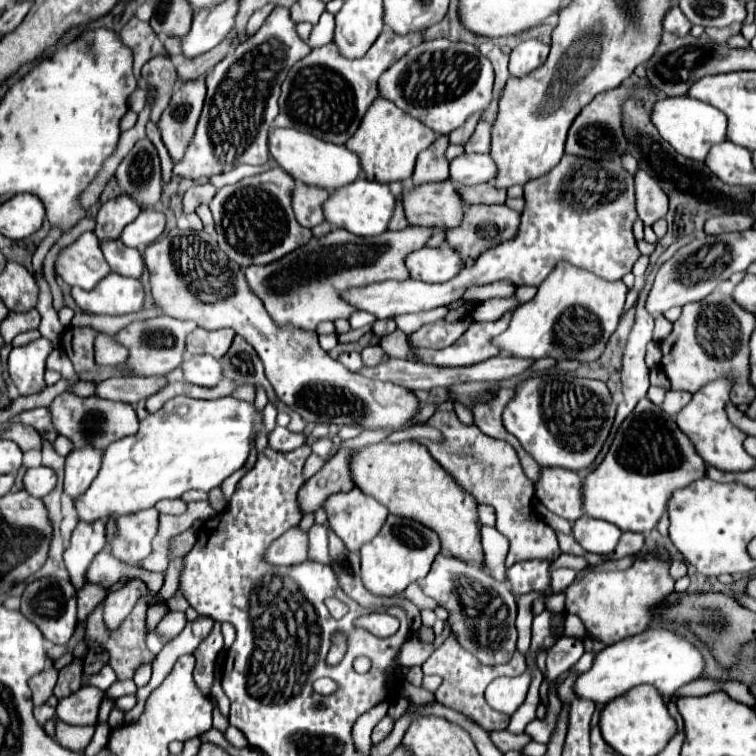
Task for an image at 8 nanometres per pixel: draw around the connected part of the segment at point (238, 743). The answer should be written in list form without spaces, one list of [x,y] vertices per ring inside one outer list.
[[[228,726],[228,728],[226,728],[224,738],[226,738],[234,748],[246,748],[246,746],[248,746],[248,740],[244,738],[244,734],[242,734],[238,728],[234,728],[234,726]]]

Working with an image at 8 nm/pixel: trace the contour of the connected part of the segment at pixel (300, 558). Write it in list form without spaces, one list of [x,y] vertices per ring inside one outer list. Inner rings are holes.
[[[300,526],[290,528],[272,542],[266,552],[266,560],[276,566],[290,566],[308,560],[308,532],[304,532]]]

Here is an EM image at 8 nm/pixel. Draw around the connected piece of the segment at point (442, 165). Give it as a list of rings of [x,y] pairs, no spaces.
[[[438,136],[424,152],[416,158],[416,168],[412,174],[412,184],[424,184],[434,180],[448,180],[448,160],[446,160],[448,136]]]

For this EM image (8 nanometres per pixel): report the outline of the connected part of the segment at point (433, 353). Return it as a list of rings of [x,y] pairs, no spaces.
[[[512,308],[510,312],[506,312],[500,320],[496,322],[472,322],[470,328],[464,332],[464,336],[460,336],[460,340],[456,340],[456,344],[448,346],[448,348],[442,348],[442,350],[430,350],[430,348],[420,348],[420,346],[414,346],[408,342],[408,348],[410,352],[416,356],[416,362],[422,362],[422,364],[432,364],[432,366],[450,366],[450,368],[456,368],[456,366],[468,366],[468,364],[476,364],[476,362],[484,362],[492,356],[498,356],[500,350],[492,344],[492,338],[496,338],[500,332],[504,332],[508,328],[508,320],[512,318],[512,312],[516,308]]]

